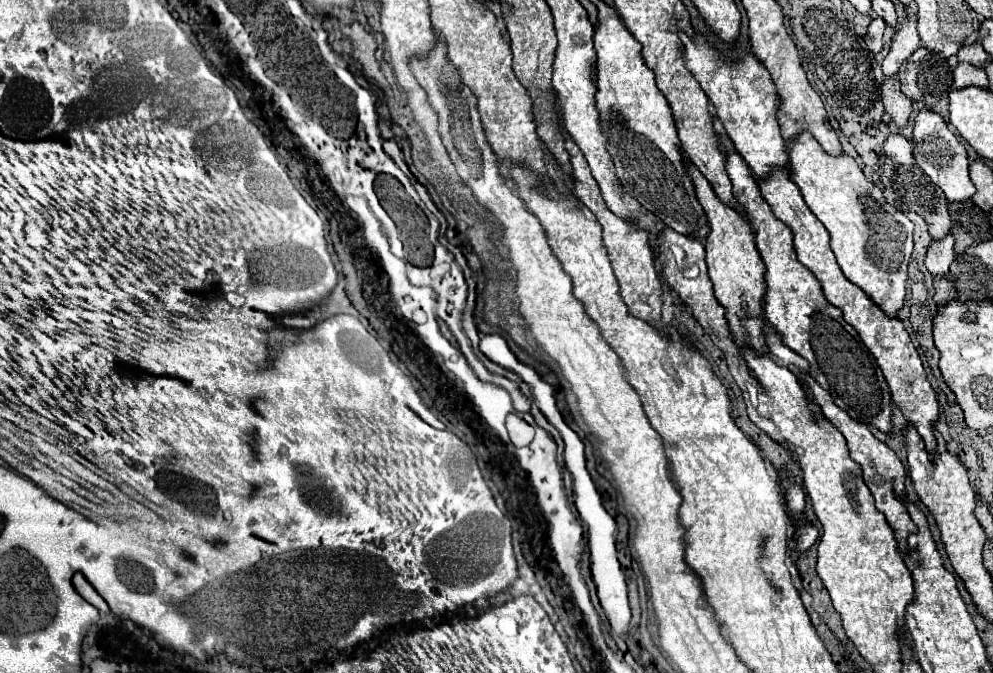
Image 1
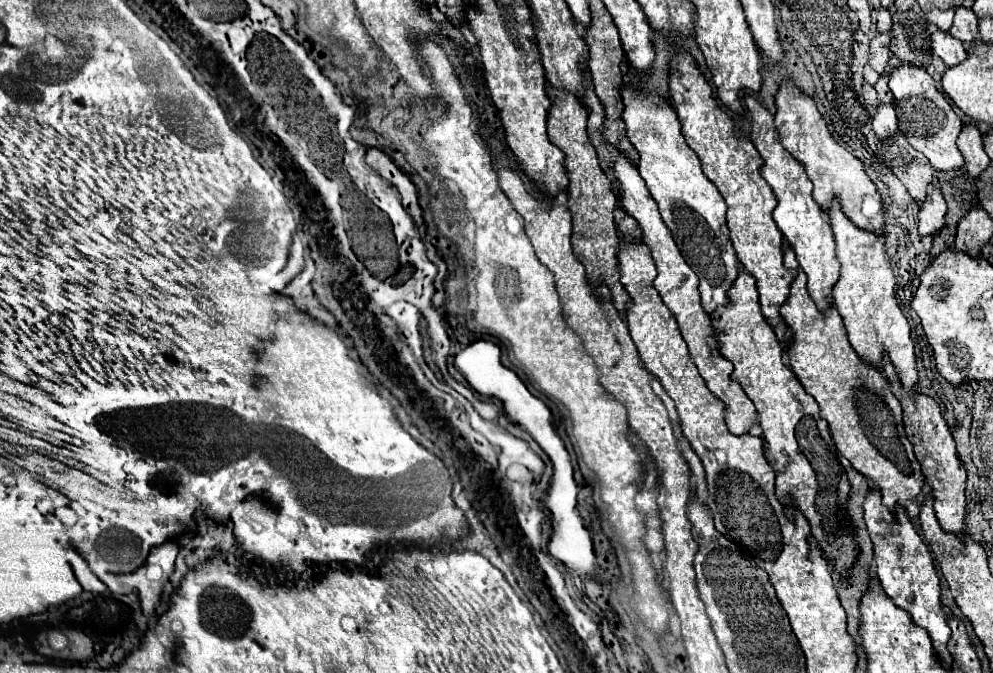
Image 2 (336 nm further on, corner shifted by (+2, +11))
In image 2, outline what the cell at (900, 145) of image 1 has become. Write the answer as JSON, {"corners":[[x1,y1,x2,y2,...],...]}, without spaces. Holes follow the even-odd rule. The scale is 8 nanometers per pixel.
{"corners":[[880,105,874,119,872,127,880,139,888,139,898,131,898,117,892,105]]}

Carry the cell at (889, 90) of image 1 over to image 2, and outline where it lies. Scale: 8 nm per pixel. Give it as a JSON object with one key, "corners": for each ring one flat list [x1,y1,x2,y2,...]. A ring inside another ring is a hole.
{"corners":[[878,33,874,39,872,39,872,43,870,43,870,61,868,61,868,65,876,71,876,73,880,73,880,75,884,75,886,71,886,63,890,61,890,49,888,49,888,45,890,45,890,35,888,33]]}

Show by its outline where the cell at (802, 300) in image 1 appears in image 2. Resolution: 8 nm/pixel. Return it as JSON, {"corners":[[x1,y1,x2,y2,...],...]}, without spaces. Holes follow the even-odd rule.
{"corners":[[788,243,784,245,784,267,796,271,790,295,780,307,786,327,792,331,786,349,792,371,804,385,806,393,818,401,820,415,828,421,828,429,840,453,856,471,872,479,872,483,882,491,884,505,888,509,894,509,896,503,906,505,908,499,920,495,924,475,912,451,912,443,904,433,902,407,894,397,888,379,852,349,836,307,832,305,824,313,816,307,806,289,806,273,800,269,796,253]]}

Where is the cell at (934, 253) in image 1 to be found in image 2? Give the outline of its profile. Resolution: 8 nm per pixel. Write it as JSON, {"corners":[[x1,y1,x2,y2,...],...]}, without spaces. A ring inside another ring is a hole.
{"corners":[[930,185,926,201,922,203,922,209,918,213,918,233,920,235,936,235,944,225,944,215,946,215,946,201,940,193,938,187]]}

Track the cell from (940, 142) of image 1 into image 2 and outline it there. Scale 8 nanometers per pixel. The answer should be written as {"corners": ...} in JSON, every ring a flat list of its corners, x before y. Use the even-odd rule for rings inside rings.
{"corners":[[904,65,890,73,890,89,896,97,894,109,898,113,898,127,908,143,920,151,936,171,952,171,964,167,964,157,956,145,956,139,964,127,960,117,954,113,948,99,936,89,934,79,922,67]]}

